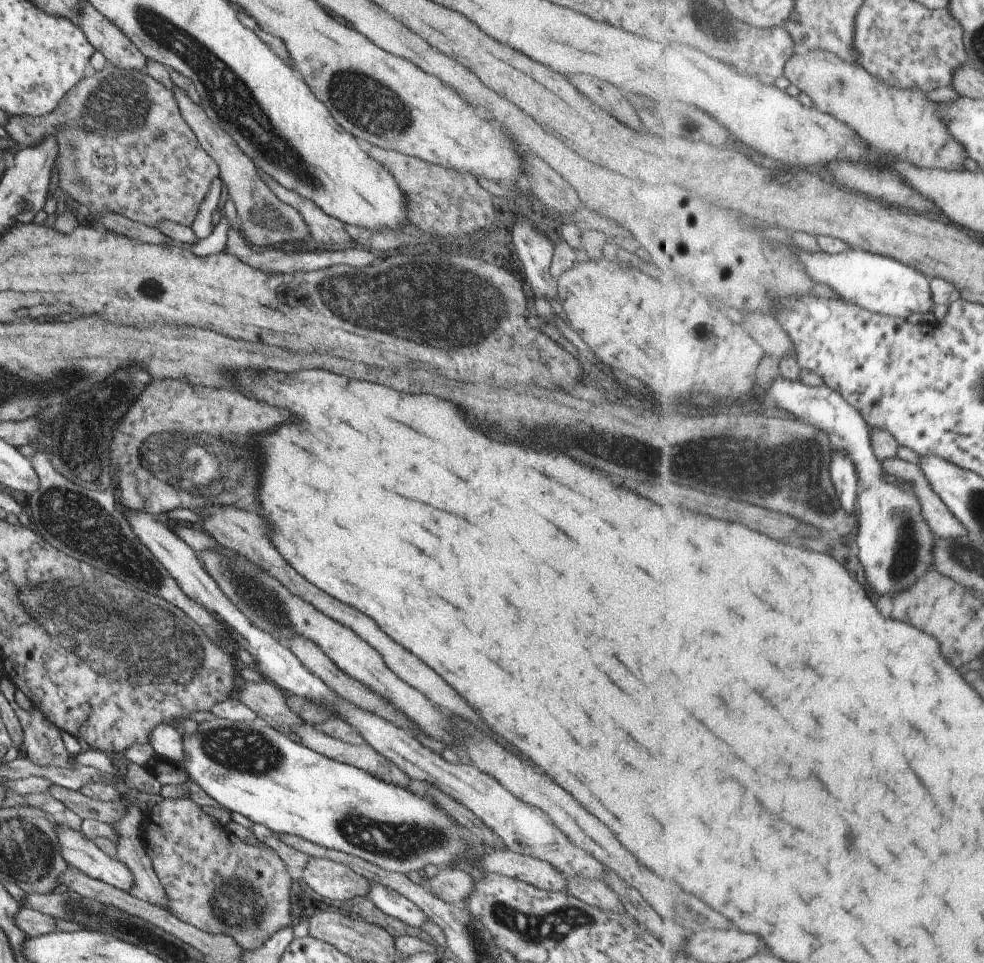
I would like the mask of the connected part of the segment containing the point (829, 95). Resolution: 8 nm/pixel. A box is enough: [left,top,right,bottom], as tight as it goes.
[785,50,967,171]

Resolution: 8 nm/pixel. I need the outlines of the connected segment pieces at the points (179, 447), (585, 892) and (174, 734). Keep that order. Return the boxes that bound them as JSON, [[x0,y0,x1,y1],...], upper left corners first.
[[108,379,291,518],[565,876,625,913],[147,725,182,765]]

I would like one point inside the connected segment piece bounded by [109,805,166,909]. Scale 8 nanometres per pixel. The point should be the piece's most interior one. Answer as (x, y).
(146, 886)

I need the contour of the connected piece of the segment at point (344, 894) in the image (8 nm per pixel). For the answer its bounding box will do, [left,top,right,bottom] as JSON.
[297,857,371,901]

